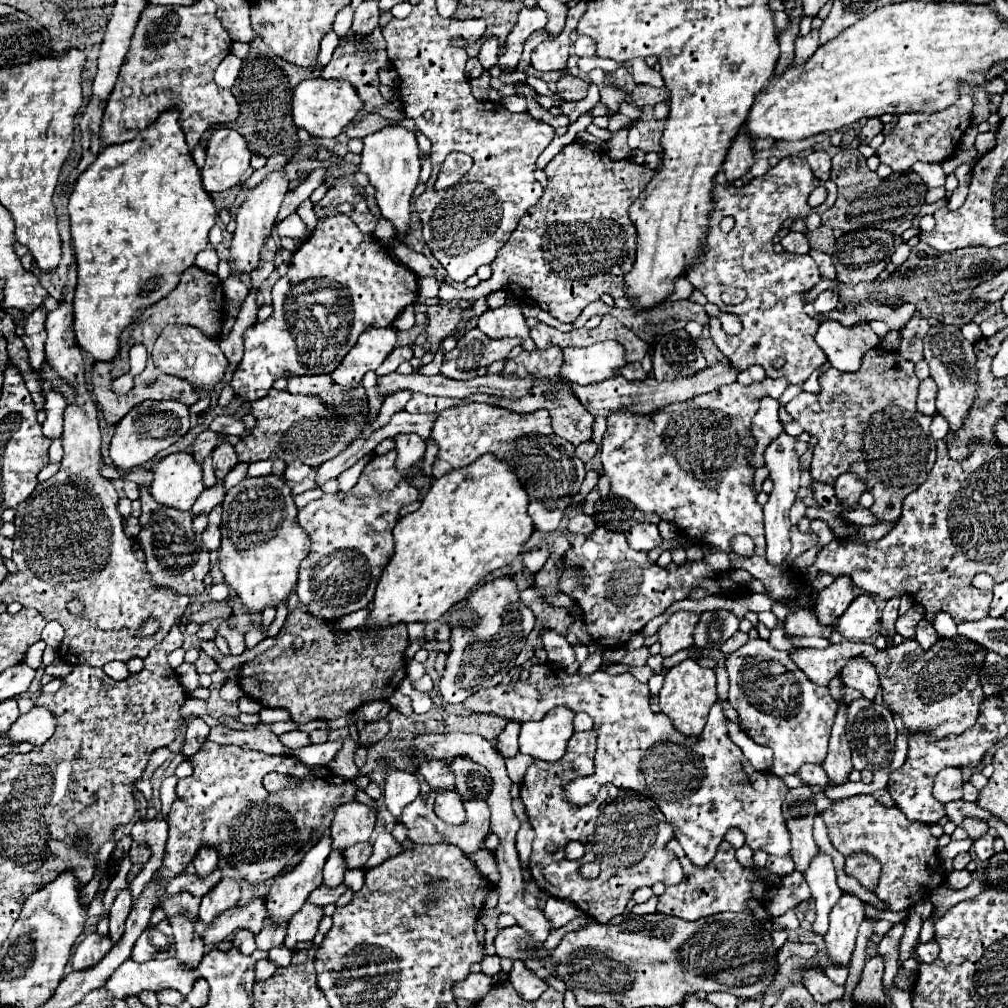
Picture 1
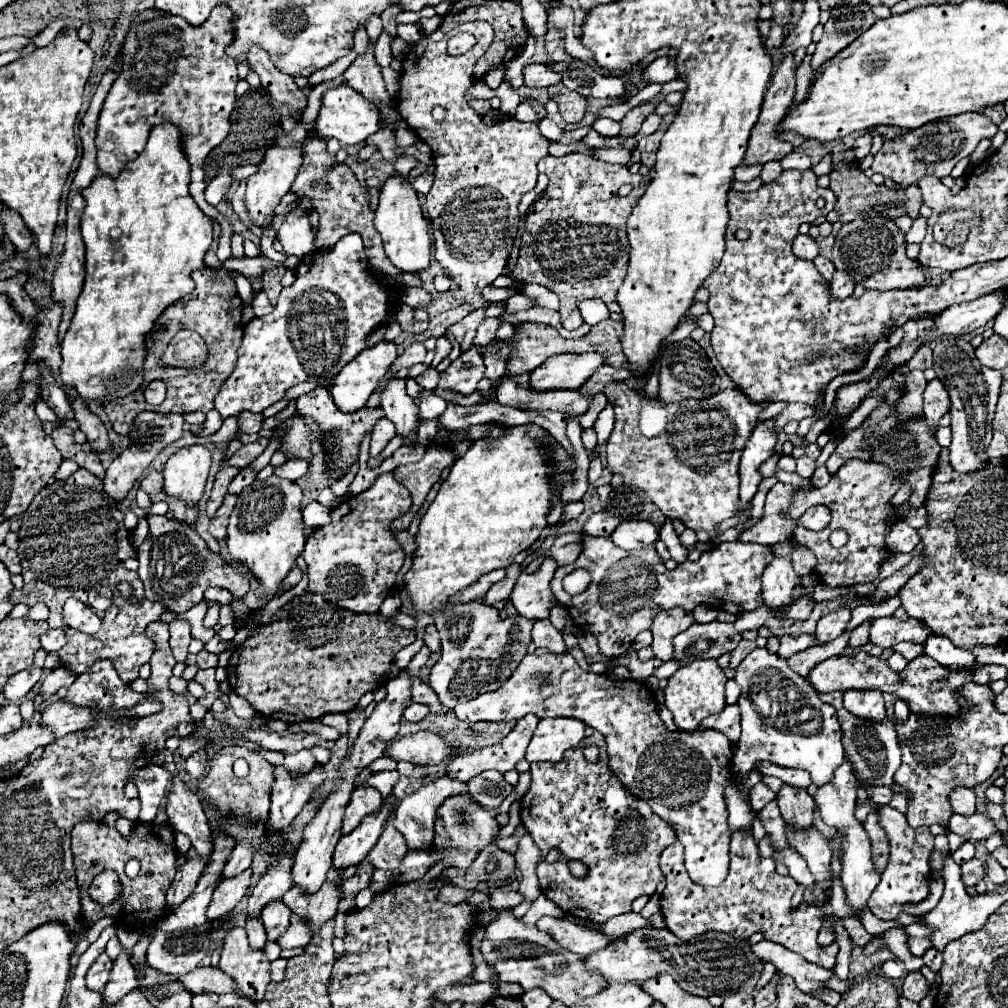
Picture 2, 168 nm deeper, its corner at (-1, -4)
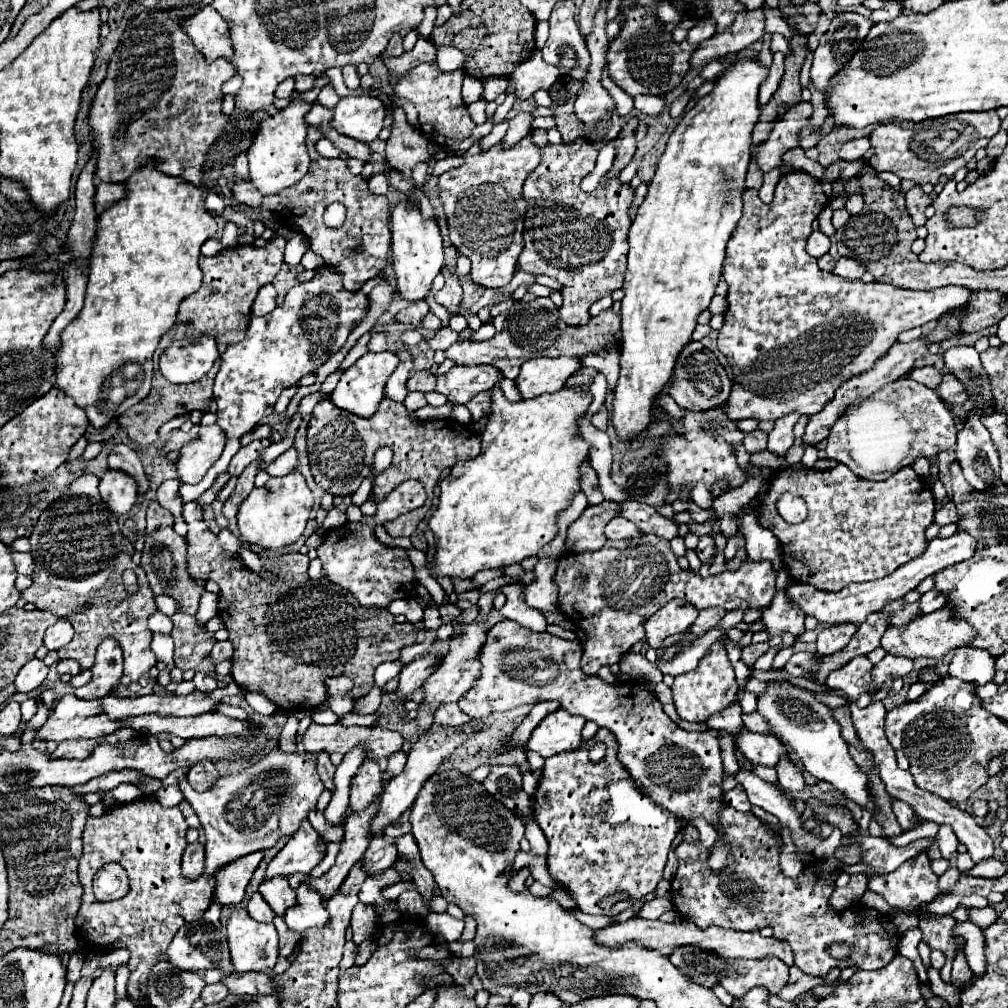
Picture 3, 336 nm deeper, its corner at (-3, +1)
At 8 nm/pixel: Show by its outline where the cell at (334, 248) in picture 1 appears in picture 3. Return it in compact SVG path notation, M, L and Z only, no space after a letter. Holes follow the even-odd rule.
M322 266L316 270L312 280L290 288L282 306L274 308L266 316L252 316L246 338L222 354L222 366L214 378L218 426L226 432L228 442L222 458L208 470L200 484L180 486L182 504L196 500L212 486L220 472L226 472L230 458L240 450L240 436L250 432L260 418L272 414L282 390L294 386L304 374L318 372L318 368L346 344L350 330L358 326L366 314L368 296L360 290L344 290L342 274L332 266Z

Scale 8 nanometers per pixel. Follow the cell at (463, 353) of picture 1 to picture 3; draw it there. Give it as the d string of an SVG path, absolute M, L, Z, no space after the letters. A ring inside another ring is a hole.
M488 364L480 366L452 366L448 374L438 376L436 392L444 394L448 402L466 404L476 394L490 390L496 382L498 370Z

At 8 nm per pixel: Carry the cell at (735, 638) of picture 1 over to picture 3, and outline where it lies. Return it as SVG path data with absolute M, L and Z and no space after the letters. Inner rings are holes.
M768 642L748 644L748 646L744 646L744 648L742 648L742 662L744 662L748 668L752 668L752 666L754 666L754 662L756 662L756 658L758 658L758 656L762 656L766 650L768 650Z

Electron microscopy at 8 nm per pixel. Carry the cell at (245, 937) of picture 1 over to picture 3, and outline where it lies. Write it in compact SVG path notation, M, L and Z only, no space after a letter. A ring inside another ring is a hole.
M252 894L248 906L246 906L248 914L256 920L256 922L272 922L274 914L272 914L272 908L264 902L264 898L260 898L260 894Z

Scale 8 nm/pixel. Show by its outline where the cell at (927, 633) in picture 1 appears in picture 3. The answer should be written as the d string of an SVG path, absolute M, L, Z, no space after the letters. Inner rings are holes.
M970 646L958 648L954 650L948 674L964 682L974 682L978 686L986 684L996 674L994 658L992 654L988 654L988 650L982 648L970 648Z

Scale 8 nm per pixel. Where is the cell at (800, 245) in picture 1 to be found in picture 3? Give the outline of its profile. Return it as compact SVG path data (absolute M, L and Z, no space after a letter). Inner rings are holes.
M820 230L818 232L812 232L808 236L808 240L806 240L806 252L810 256L814 256L814 258L824 256L828 252L828 248L830 248L830 238L824 236Z

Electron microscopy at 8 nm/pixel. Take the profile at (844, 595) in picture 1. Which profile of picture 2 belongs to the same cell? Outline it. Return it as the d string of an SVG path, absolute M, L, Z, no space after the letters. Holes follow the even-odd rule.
M840 609L840 611L834 611L826 617L822 617L818 621L818 631L816 631L818 643L824 645L824 643L834 641L836 637L840 637L848 629L848 623L850 623L850 611L848 609Z

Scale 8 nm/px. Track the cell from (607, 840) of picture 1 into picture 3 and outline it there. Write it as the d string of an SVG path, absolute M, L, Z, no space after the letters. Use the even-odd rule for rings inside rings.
M600 728L596 736L584 742L580 748L550 756L542 768L542 780L538 782L538 788L532 796L532 816L542 828L550 844L548 872L552 880L558 882L576 900L578 910L584 914L614 916L630 908L632 906L630 900L616 902L612 908L606 908L606 910L598 906L598 898L612 896L620 890L626 890L630 898L644 898L646 894L654 892L656 884L662 878L662 870L668 860L670 844L680 830L676 818L668 814L668 810L660 808L656 802L652 802L652 798L644 796L636 788L630 774L618 762L616 752L618 752L618 744L614 740L614 734L610 734L606 728ZM598 740L606 744L606 756L598 764L594 764L588 758L588 748Z

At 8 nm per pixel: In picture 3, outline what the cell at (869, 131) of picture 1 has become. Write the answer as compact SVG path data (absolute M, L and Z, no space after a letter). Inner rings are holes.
M856 138L856 140L850 140L842 146L840 150L840 158L842 160L856 160L856 158L862 158L866 154L866 150L870 148L870 138Z

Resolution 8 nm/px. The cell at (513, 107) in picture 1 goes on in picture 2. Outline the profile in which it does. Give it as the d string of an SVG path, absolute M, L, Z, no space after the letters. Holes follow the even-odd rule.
M520 103L516 115L514 115L518 121L532 121L532 123L538 123L538 113L534 111L534 107L530 103Z

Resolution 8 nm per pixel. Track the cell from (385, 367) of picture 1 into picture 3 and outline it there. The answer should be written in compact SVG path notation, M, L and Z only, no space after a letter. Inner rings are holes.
M440 328L434 334L434 338L426 340L426 344L430 350L448 350L456 340L458 340L458 332L450 330L450 328Z

